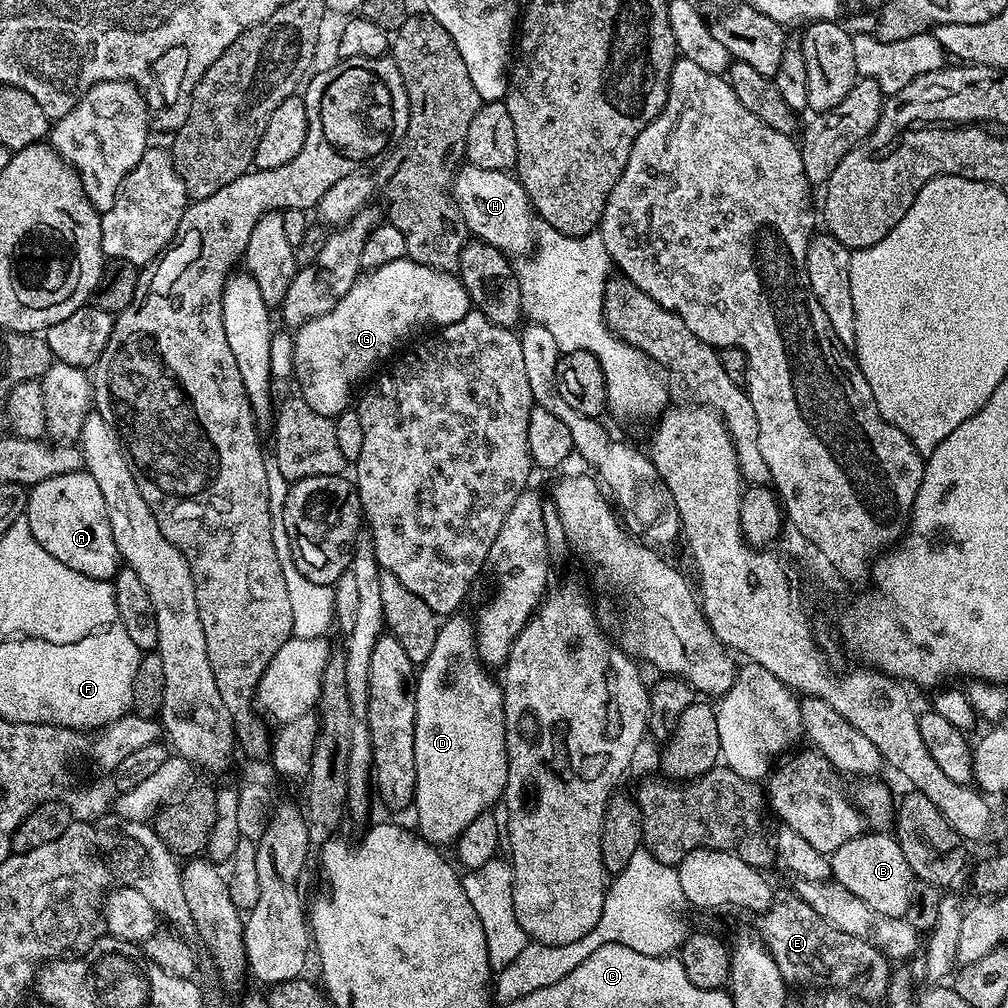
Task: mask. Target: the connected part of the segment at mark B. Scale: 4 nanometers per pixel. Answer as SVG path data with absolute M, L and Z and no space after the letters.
M884 830L865 831L843 842L830 859L836 883L846 886L850 894L858 894L858 898L862 898L870 910L878 910L878 914L887 916L904 917L914 875L895 835Z

